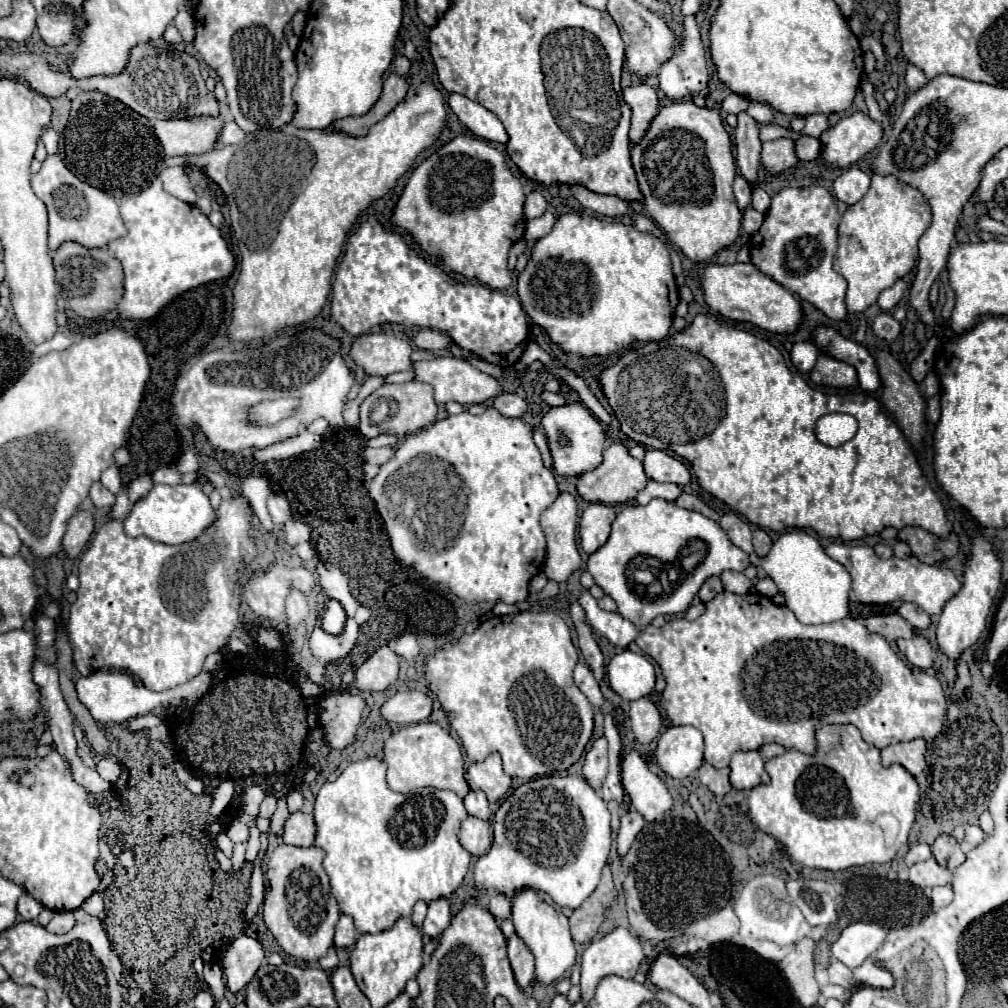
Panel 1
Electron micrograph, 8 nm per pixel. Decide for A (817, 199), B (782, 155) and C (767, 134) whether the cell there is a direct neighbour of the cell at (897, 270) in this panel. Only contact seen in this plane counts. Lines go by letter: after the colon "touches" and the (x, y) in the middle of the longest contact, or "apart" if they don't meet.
A: touches (833, 266)
B: apart
C: apart

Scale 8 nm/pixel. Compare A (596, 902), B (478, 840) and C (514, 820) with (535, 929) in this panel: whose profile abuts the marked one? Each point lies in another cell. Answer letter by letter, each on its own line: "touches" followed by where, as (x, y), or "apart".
A: touches (571, 934)
B: apart
C: touches (523, 890)

